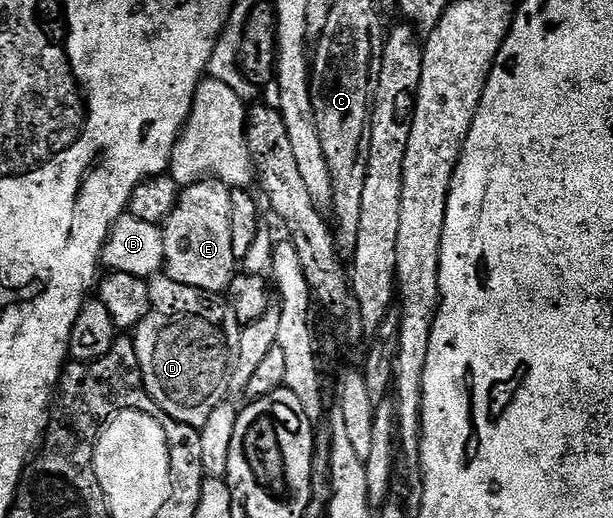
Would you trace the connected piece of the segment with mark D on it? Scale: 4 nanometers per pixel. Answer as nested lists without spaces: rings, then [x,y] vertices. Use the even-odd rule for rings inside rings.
[[[164,272],[154,274],[148,283],[149,311],[132,335],[145,391],[151,400],[155,400],[158,410],[167,412],[167,416],[183,424],[199,428],[207,424],[211,412],[215,412],[230,393],[229,372],[233,369],[233,359],[237,357],[241,322],[221,294],[208,294],[205,290],[179,284],[179,280],[171,280]]]

